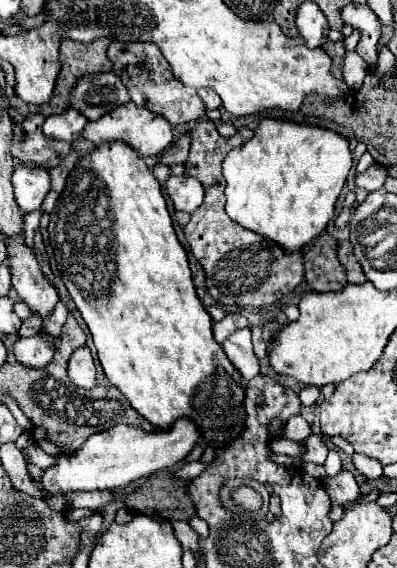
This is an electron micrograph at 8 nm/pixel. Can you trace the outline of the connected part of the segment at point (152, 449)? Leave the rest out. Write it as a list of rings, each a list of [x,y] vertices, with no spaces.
[[[180,418],[168,430],[156,432],[144,432],[134,426],[118,424],[90,436],[80,450],[62,454],[54,468],[44,470],[42,484],[50,494],[64,494],[68,490],[112,490],[182,462],[200,440],[202,434],[198,434],[198,426],[194,426],[190,418]]]

